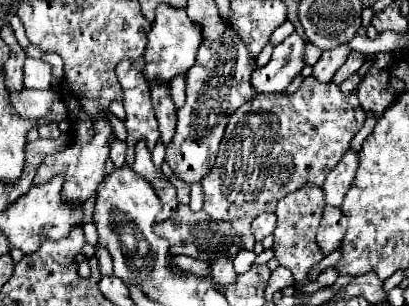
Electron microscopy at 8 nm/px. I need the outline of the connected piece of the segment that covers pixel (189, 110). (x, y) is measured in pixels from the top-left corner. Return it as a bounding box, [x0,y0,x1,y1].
[165,25,255,183]

